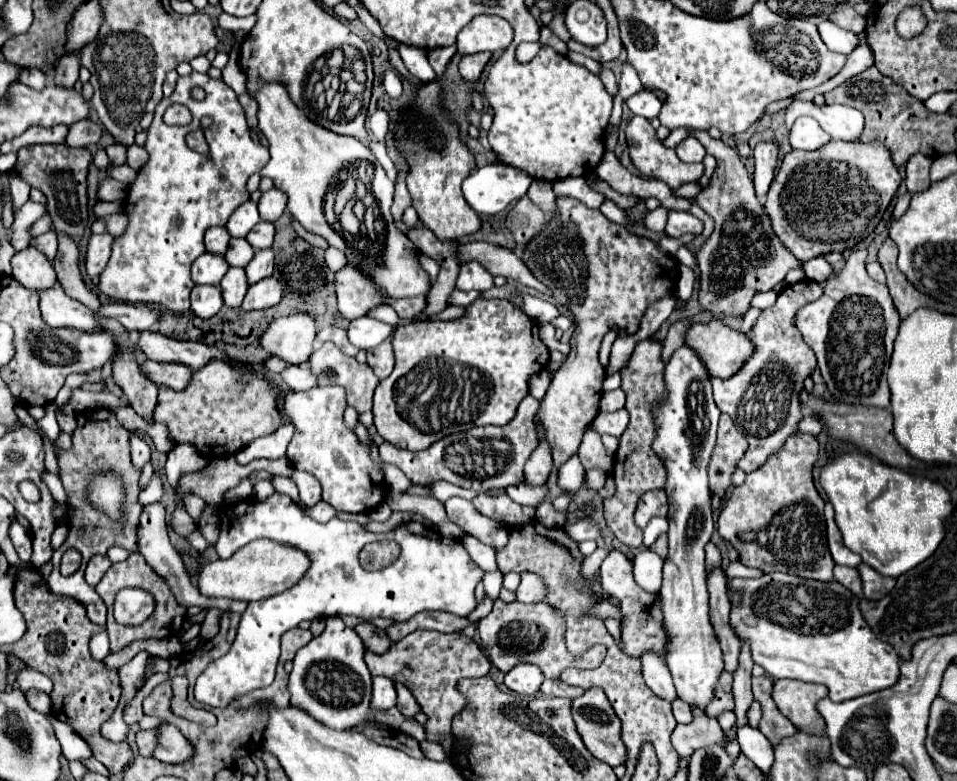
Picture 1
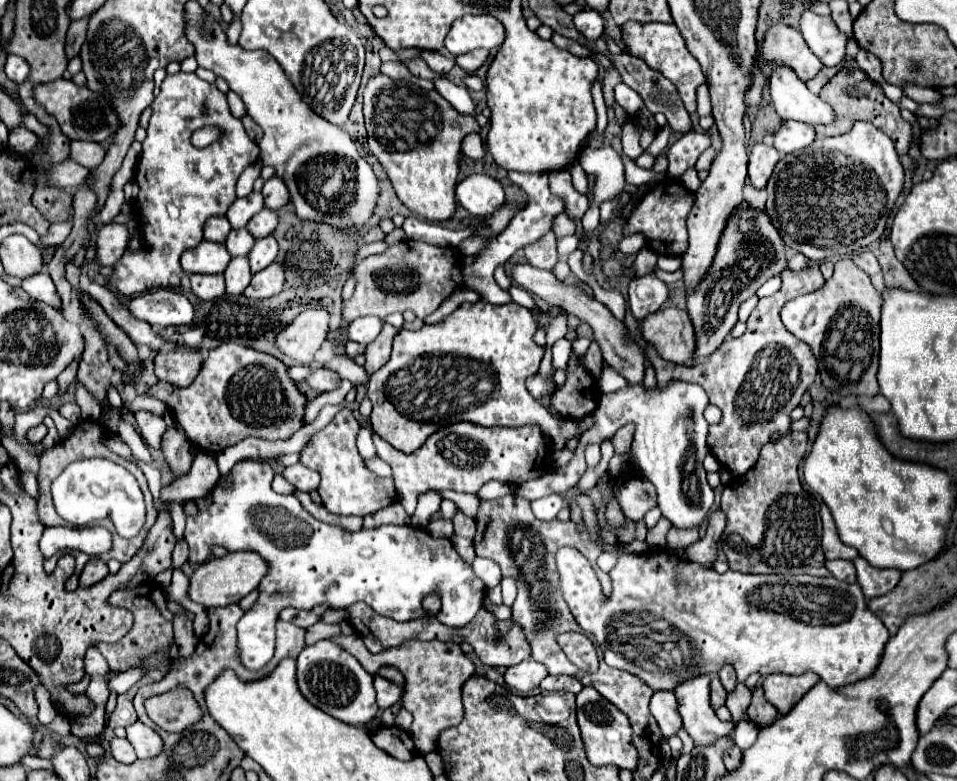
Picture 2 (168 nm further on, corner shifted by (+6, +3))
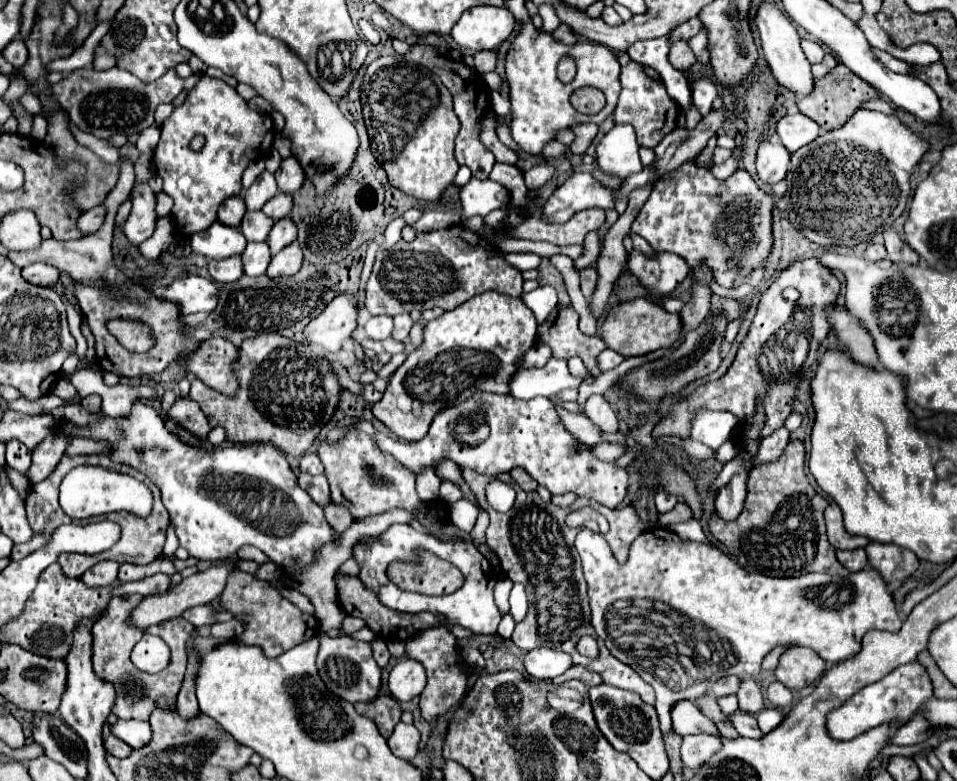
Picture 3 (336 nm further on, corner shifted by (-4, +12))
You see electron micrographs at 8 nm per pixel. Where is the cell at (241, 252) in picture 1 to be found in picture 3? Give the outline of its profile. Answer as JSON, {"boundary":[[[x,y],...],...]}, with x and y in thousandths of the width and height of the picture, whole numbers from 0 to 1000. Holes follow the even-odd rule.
{"boundary":[[[258,270],[252,283],[252,298],[258,309],[277,309],[285,291],[285,280],[275,270]]]}

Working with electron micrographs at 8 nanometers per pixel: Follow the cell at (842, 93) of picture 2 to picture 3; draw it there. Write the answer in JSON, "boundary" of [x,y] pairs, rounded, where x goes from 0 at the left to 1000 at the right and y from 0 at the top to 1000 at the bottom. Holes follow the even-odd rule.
{"boundary":[[[875,83],[870,91],[866,91],[862,99],[850,101],[850,117],[841,124],[835,127],[835,142],[839,147],[843,147],[845,152],[850,152],[858,165],[862,168],[870,168],[875,163],[879,163],[896,140],[902,129],[914,127],[916,119],[912,117],[912,111],[908,106],[904,106],[902,101],[898,101],[893,93],[889,93],[885,86]]]}

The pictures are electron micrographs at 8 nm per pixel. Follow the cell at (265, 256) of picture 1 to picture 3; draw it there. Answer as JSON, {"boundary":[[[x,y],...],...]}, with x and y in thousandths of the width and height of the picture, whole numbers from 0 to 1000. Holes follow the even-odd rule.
{"boundary":[[[296,278],[292,283],[287,283],[283,298],[281,298],[281,316],[283,316],[283,327],[289,327],[296,316],[300,316],[302,311],[306,311],[310,306],[310,288],[306,286],[306,280]]]}

